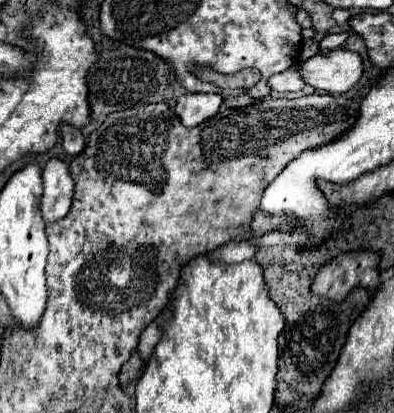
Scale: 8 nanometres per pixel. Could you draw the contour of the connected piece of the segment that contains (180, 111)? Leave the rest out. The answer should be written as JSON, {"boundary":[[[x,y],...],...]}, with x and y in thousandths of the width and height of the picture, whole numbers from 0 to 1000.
{"boundary":[[[467,228],[452,237],[442,271],[472,310],[492,310],[518,291],[548,281],[563,237],[553,228]]]}

